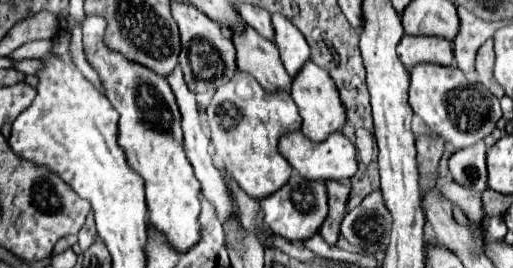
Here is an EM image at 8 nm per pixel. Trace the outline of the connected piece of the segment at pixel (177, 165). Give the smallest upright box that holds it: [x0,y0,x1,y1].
[83,16,201,252]

